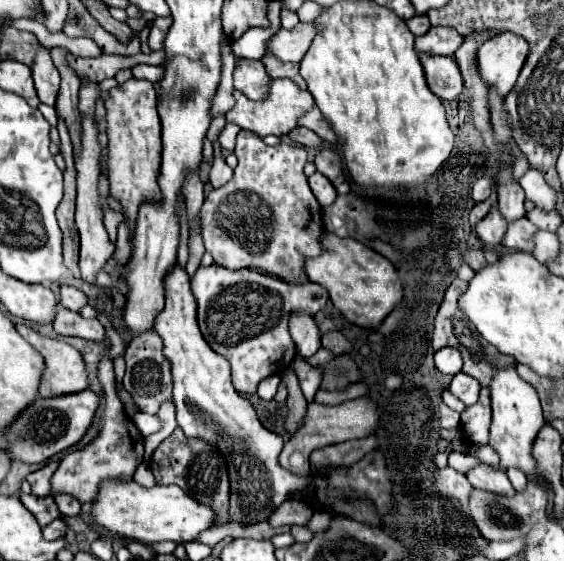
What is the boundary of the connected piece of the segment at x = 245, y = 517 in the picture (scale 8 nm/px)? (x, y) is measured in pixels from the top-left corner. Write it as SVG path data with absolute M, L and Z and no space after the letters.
M175 267L165 277L165 309L155 321L155 331L165 343L163 353L171 361L177 423L189 439L203 439L217 445L221 451L231 483L231 521L241 525L263 523L289 495L309 495L313 481L301 479L277 463L283 437L261 425L251 403L235 391L229 375L229 361L205 343L197 325L197 303L189 285L189 277L181 267Z

